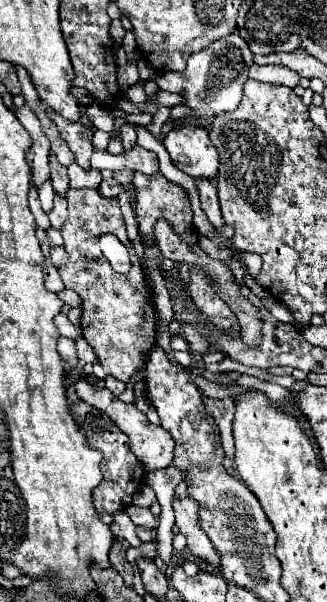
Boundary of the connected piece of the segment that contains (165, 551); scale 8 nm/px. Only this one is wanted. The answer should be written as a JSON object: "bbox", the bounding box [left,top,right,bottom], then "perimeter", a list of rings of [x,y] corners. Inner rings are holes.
{"bbox":[145,466,183,564],"perimeter":[[[167,466],[163,470],[153,470],[147,474],[145,478],[147,486],[151,486],[157,494],[157,502],[161,504],[161,518],[159,518],[159,528],[157,528],[157,538],[159,538],[159,556],[163,558],[165,564],[171,562],[173,558],[173,524],[175,524],[175,514],[173,514],[173,494],[175,494],[175,486],[179,482],[183,482],[183,474],[173,468]]]}

